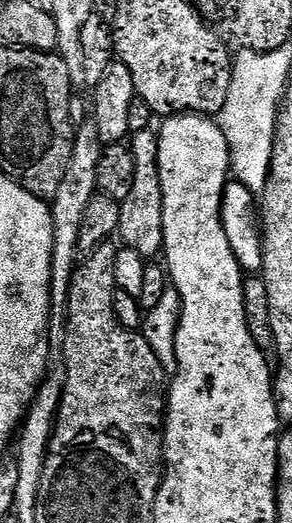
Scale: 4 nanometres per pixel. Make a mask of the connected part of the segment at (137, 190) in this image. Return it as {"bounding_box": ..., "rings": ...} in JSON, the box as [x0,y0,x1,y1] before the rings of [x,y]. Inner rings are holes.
{"bounding_box":[117,128,164,259],"rings":[[[148,128],[132,134],[129,148],[135,161],[135,176],[131,191],[120,202],[120,225],[117,233],[118,236],[121,235],[120,242],[128,250],[135,251],[146,259],[153,259],[164,250],[163,195],[162,181],[159,179],[157,131]]]}

